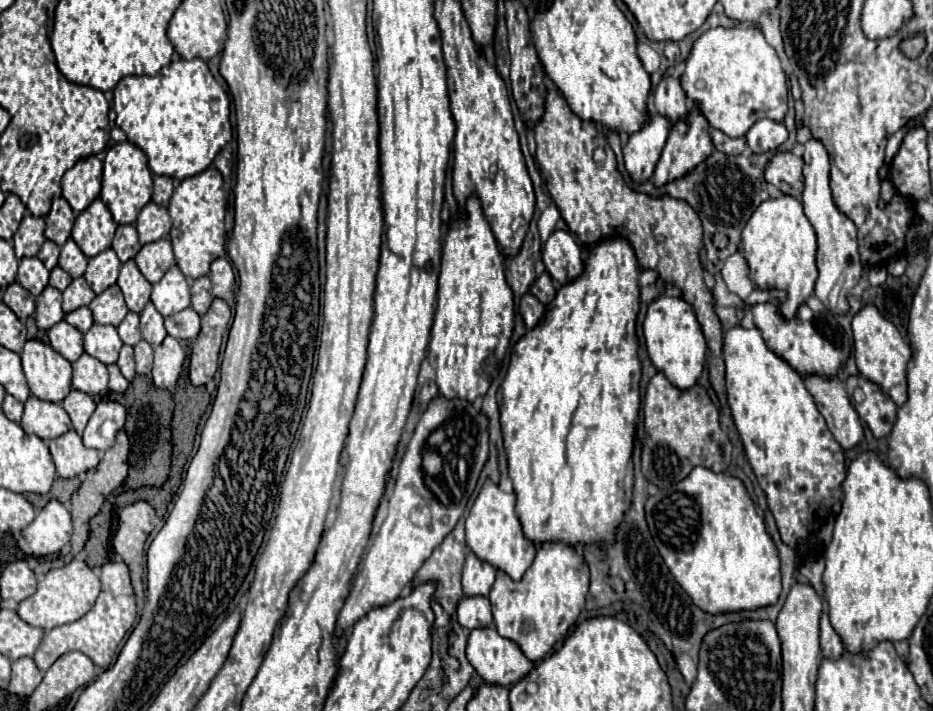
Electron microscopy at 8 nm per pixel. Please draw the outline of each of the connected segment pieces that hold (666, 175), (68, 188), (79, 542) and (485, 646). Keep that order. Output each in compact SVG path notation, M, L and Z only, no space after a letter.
M692 106L688 118L684 122L678 122L672 126L670 130L670 136L668 136L668 142L662 150L662 156L660 156L660 162L656 164L656 170L654 170L654 176L652 176L652 182L656 188L662 188L666 186L668 182L674 182L674 180L680 180L684 178L686 174L690 174L700 162L704 162L710 154L712 154L712 142L710 142L710 136L708 136L708 122L704 120L704 116L696 110L696 106Z
M96 156L80 160L62 178L62 196L72 206L74 214L86 210L100 196L102 182L102 162Z
M120 430L120 434L116 436L116 444L106 450L106 454L104 454L104 458L100 460L100 464L98 464L96 468L92 468L92 470L86 474L86 478L84 478L84 482L80 484L78 492L72 496L72 510L70 510L70 514L72 514L72 524L74 524L72 554L78 554L78 552L84 548L86 540L88 540L88 522L90 522L90 518L98 514L98 510L100 510L102 502L106 500L106 496L108 496L114 488L118 488L118 486L124 482L124 478L126 478L126 474L128 474L128 452L130 452L128 436L126 436L124 430Z
M496 628L472 630L466 658L484 682L498 686L512 686L534 668L534 664L524 658L514 642L508 642L496 634Z

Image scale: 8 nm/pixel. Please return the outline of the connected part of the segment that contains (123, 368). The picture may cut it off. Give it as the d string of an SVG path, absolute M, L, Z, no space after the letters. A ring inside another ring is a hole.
M122 346L122 350L120 350L120 358L118 358L116 364L118 364L122 376L130 382L130 380L134 378L134 374L136 374L136 370L134 370L134 352L132 352L130 346Z

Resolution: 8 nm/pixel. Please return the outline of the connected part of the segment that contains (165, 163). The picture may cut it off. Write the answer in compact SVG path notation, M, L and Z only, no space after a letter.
M178 60L164 66L156 76L124 76L114 88L114 112L116 126L128 136L128 142L136 144L148 156L148 166L158 176L170 176L184 180L206 170L214 156L230 142L230 100L226 90L214 80L204 60Z

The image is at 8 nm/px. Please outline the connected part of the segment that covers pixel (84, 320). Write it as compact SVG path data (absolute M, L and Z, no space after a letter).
M78 308L78 310L70 312L70 314L66 314L64 320L66 320L68 324L72 324L74 328L78 328L82 334L88 332L90 326L94 324L94 320L92 320L92 312L90 312L88 308Z

